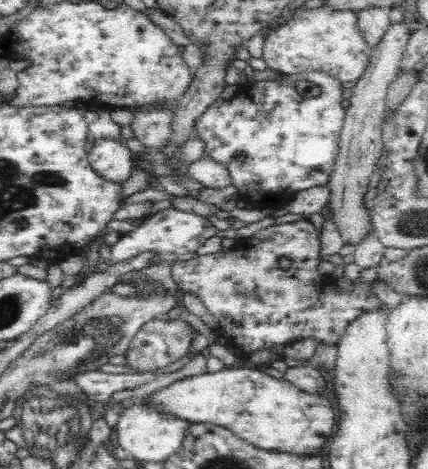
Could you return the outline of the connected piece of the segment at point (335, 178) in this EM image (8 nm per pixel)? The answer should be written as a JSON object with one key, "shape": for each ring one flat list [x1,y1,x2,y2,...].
{"shape":[[404,19,399,22,391,22,384,32,384,36,380,38,380,42,371,48,368,64,366,64,362,76,354,82,354,86,351,88,350,106,345,108,339,152,327,182,331,190,327,206,332,210,333,223,340,231,343,241,348,244,358,244,372,228,371,215,368,214,368,208,364,207,362,198,368,190,370,174,376,166,378,157,382,154,381,124,385,116,385,98,389,92,389,84,398,76,399,62,412,32,406,23]]}

